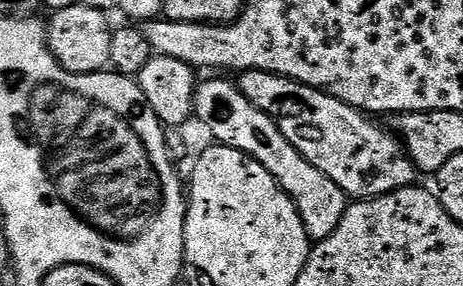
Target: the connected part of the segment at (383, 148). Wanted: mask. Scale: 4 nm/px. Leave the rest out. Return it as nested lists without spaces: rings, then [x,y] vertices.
[[[247,70],[237,79],[238,91],[252,103],[260,112],[264,112],[280,128],[280,132],[294,145],[296,152],[304,156],[328,180],[336,180],[345,192],[347,199],[365,200],[379,198],[391,194],[394,190],[403,190],[406,186],[413,186],[416,182],[414,162],[406,154],[406,147],[398,140],[393,129],[381,126],[381,121],[375,120],[371,115],[358,110],[354,106],[342,102],[333,94],[317,86],[306,86],[291,78],[281,78],[278,74],[269,74],[266,70]]]

